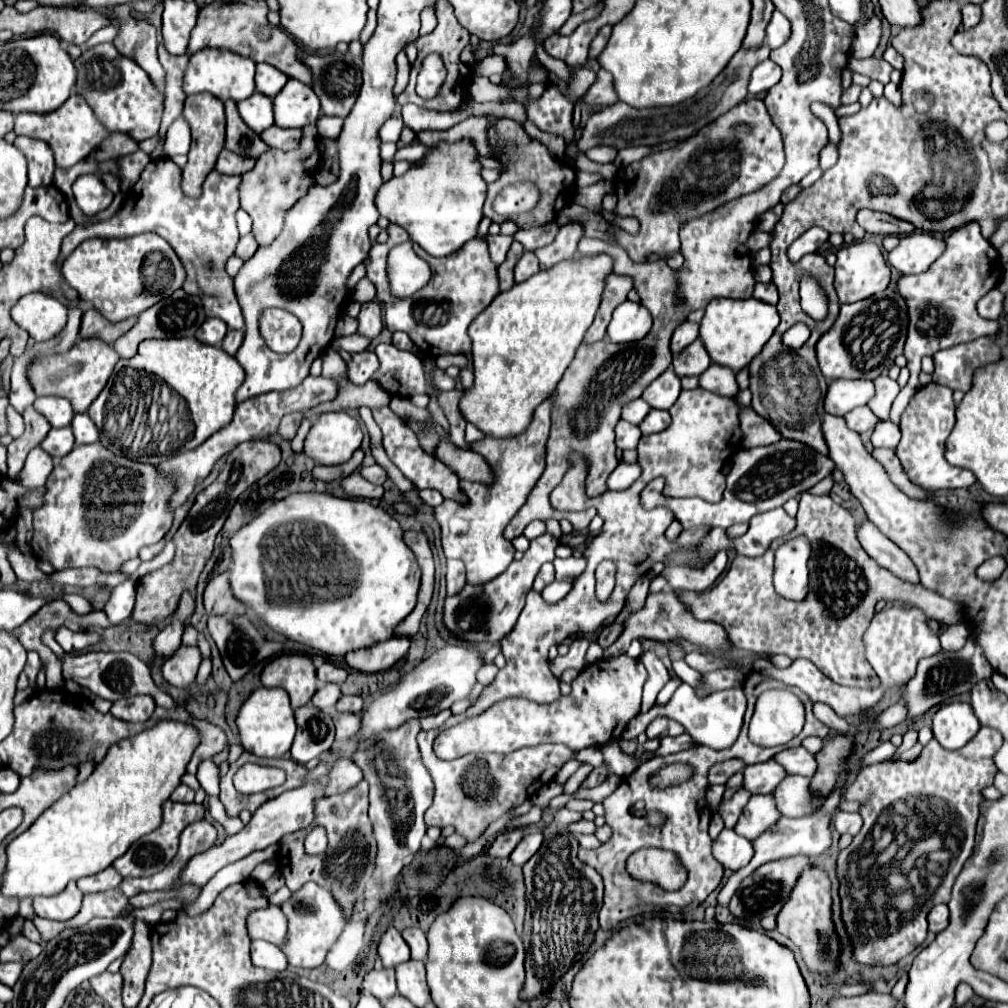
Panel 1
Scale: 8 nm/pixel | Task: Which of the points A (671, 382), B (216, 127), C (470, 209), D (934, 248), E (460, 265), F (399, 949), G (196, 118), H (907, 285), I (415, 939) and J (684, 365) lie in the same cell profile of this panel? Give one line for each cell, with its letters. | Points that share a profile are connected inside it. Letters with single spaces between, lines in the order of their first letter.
A
B G
C
D
E
F
H
I
J

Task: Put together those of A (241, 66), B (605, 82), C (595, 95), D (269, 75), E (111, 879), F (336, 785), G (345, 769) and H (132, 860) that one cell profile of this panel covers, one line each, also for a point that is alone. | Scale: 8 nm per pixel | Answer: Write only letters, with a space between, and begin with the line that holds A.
A
B C
D
E
F G
H

